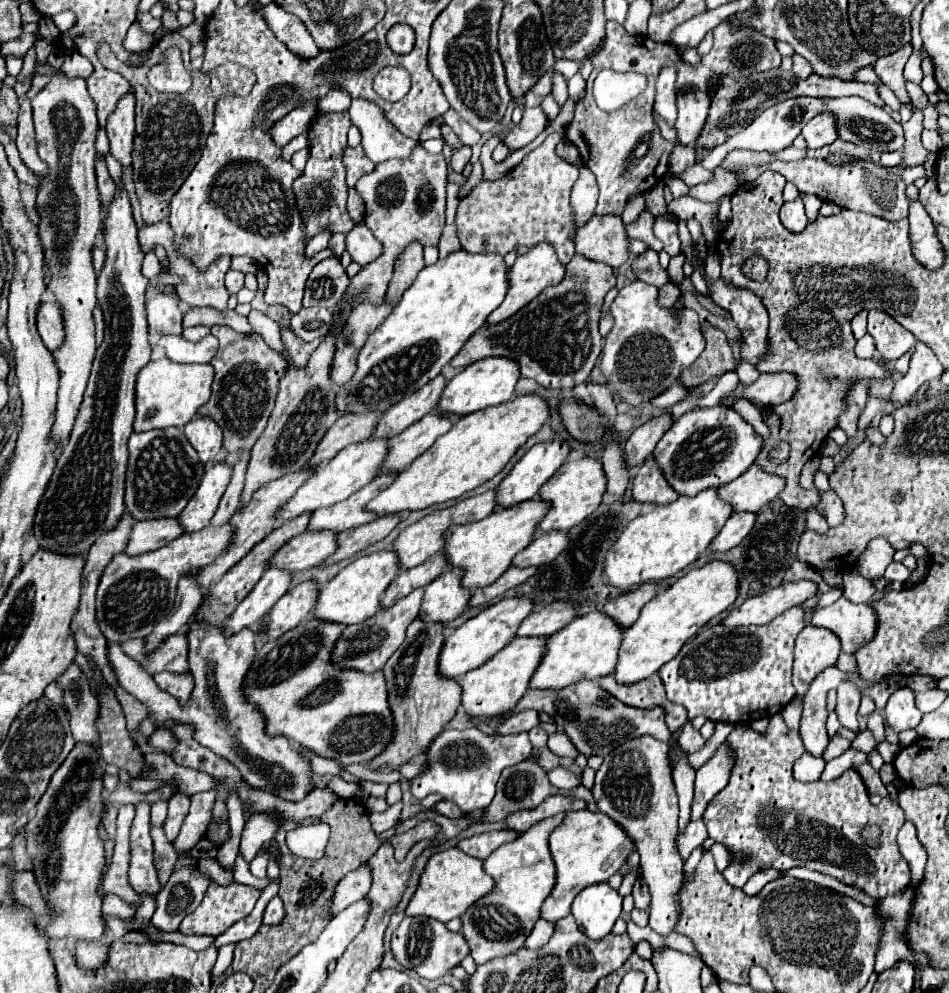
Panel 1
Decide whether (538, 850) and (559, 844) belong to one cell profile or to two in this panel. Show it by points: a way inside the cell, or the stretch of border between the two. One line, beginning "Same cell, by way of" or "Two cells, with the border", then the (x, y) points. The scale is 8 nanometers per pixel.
Two cells, with the border (541, 918), (541, 908), (556, 886), (556, 866), (549, 850), (549, 836), (564, 820), (565, 814)

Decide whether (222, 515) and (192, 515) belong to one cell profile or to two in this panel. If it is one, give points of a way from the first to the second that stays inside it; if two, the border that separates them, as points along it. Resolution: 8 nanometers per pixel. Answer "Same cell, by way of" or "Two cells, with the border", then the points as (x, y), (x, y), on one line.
Two cells, with the border (210, 526), (210, 521), (217, 511), (220, 499), (224, 496), (230, 484), (233, 466)

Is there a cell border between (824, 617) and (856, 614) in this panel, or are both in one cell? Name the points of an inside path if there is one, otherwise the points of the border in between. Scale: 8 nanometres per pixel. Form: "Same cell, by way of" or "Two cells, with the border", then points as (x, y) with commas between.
Same cell, by way of (850, 617)

